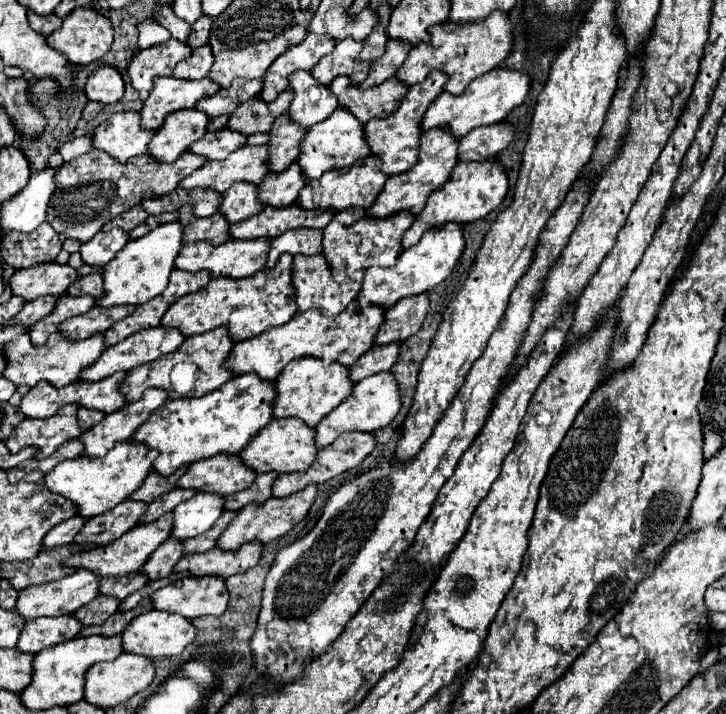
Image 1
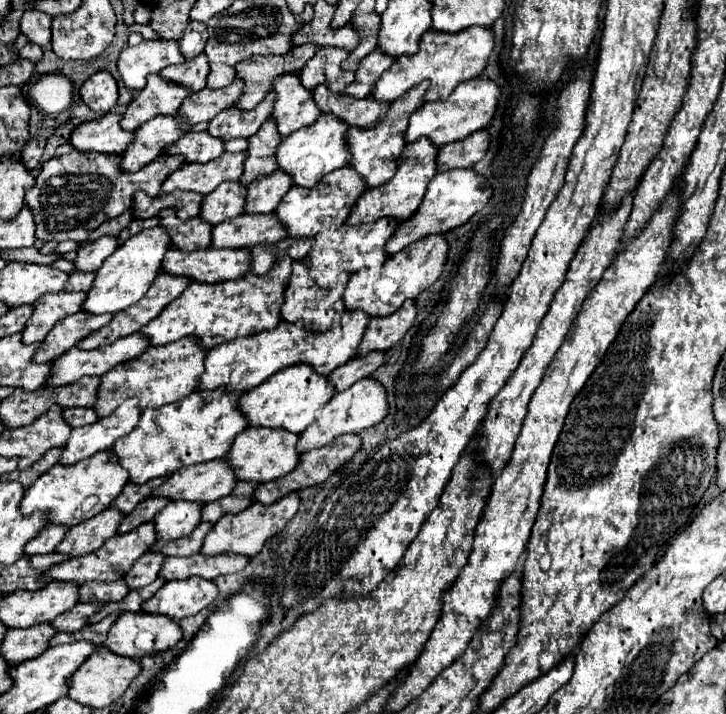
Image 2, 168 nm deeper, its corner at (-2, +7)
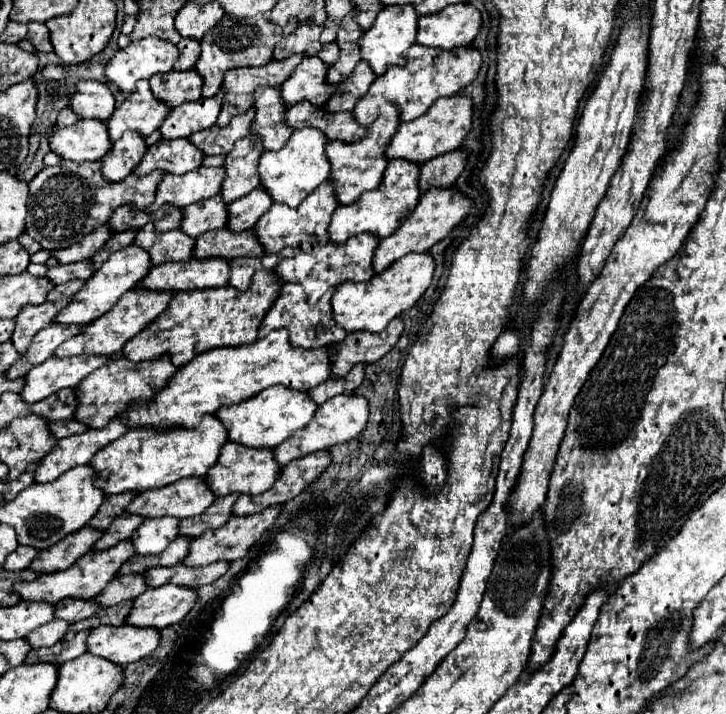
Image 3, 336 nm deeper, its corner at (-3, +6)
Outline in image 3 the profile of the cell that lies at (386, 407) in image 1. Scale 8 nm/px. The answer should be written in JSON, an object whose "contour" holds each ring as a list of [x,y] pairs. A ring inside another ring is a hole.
{"contour":[[[341,394],[341,396],[335,396],[335,398],[329,398],[327,402],[323,402],[313,420],[301,428],[297,434],[293,434],[293,438],[289,438],[287,442],[283,442],[281,446],[273,448],[273,454],[275,454],[275,460],[279,466],[285,466],[287,462],[295,460],[295,458],[301,458],[301,456],[307,456],[311,452],[319,452],[319,450],[327,450],[335,444],[343,444],[347,440],[353,440],[355,436],[359,436],[367,424],[367,416],[369,416],[369,406],[367,406],[367,400],[361,398],[361,396],[351,396],[351,394]]]}

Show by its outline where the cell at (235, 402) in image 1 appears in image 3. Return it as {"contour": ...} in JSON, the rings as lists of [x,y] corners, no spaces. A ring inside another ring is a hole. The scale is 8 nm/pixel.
{"contour":[[[207,414],[207,416],[203,416],[201,424],[193,432],[169,430],[169,434],[153,434],[153,430],[129,430],[127,434],[117,438],[117,442],[111,442],[109,446],[105,446],[105,450],[97,452],[89,460],[89,466],[95,472],[103,472],[103,470],[109,472],[107,480],[95,478],[95,486],[99,490],[103,490],[105,496],[113,496],[113,494],[121,494],[121,492],[145,492],[145,490],[153,490],[153,488],[163,488],[163,486],[173,484],[181,478],[205,476],[205,470],[209,470],[209,466],[213,466],[223,444],[225,444],[225,428],[219,426],[215,416]]]}

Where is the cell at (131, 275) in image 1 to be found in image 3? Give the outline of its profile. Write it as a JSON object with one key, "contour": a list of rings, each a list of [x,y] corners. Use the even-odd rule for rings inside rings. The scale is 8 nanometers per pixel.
{"contour":[[[127,246],[123,250],[113,252],[109,256],[109,260],[89,280],[85,280],[83,288],[71,298],[71,302],[61,310],[61,314],[55,316],[55,322],[57,324],[63,324],[63,326],[71,326],[71,324],[87,326],[87,324],[91,324],[93,320],[97,320],[99,316],[103,316],[105,312],[109,312],[109,308],[113,308],[115,302],[127,290],[131,290],[133,286],[137,286],[145,278],[145,274],[149,270],[151,270],[149,256],[139,246]]]}

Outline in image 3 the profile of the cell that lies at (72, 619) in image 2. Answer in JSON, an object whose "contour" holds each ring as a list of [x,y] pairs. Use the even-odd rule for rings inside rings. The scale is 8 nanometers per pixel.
{"contour":[[[51,620],[51,622],[47,622],[47,624],[39,626],[37,630],[29,632],[25,640],[29,642],[29,646],[31,646],[33,650],[43,648],[43,646],[53,646],[53,644],[57,644],[57,642],[61,642],[61,640],[63,640],[63,636],[65,636],[65,630],[67,630],[67,628],[69,628],[69,626],[65,626],[65,622]]]}

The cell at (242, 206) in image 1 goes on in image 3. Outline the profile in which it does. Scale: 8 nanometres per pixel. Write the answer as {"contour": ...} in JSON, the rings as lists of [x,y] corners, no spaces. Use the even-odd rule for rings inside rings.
{"contour":[[[213,196],[205,202],[185,206],[181,210],[181,230],[191,238],[197,238],[209,230],[219,230],[225,226],[225,210],[227,204],[221,200],[221,196]]]}

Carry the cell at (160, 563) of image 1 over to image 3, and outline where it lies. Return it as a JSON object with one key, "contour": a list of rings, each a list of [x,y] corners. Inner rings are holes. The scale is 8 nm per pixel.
{"contour":[[[141,574],[113,578],[105,586],[105,590],[95,596],[95,602],[101,608],[109,608],[109,606],[115,606],[115,604],[125,602],[125,600],[135,600],[139,594],[145,592],[145,588],[147,586],[145,586],[145,580],[141,578]]]}

